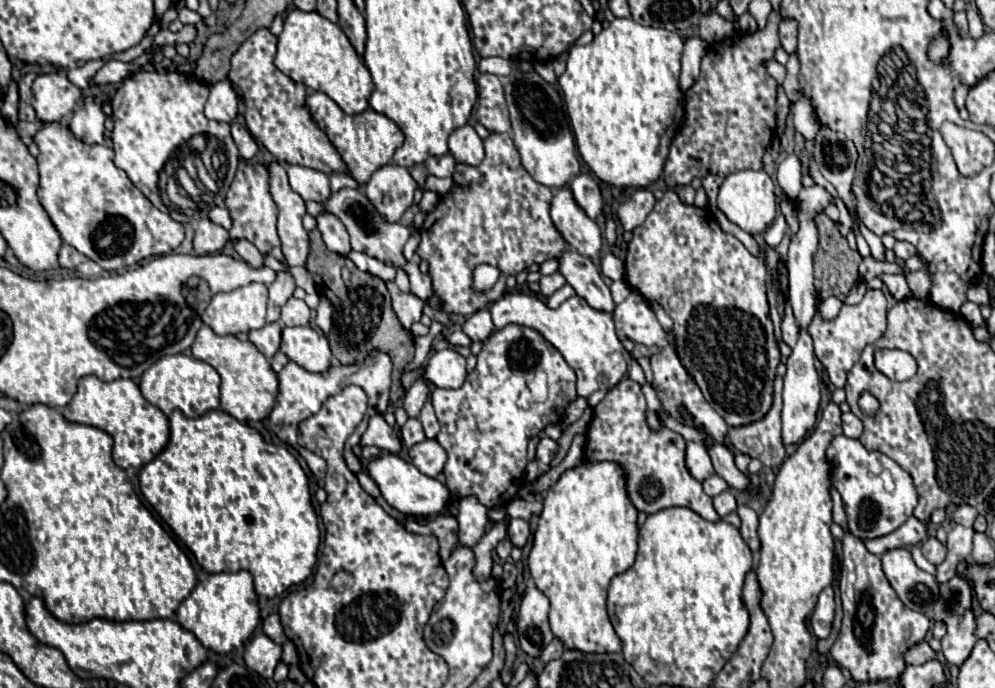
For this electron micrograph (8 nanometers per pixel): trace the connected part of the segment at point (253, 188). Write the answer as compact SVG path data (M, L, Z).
M240 160L236 178L230 184L230 190L226 196L226 208L230 210L232 222L234 222L234 226L230 230L230 240L246 238L262 254L268 254L272 250L272 246L280 246L280 238L276 232L278 208L270 196L270 188L268 188L268 180L266 180L264 172L268 172L268 168L264 164L250 164L250 162Z

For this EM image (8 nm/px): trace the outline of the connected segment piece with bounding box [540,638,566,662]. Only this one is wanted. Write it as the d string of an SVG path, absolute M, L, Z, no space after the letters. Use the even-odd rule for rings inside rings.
M554 638L554 640L544 648L544 652L542 652L540 660L542 660L542 662L550 662L550 660L560 658L560 656L562 656L562 652L564 652L564 648L566 648L566 646L564 646L558 638Z

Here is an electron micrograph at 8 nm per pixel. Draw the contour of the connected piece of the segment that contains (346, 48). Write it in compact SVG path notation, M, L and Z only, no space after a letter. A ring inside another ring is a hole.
M294 10L284 20L284 30L278 36L278 54L274 64L294 82L306 84L316 92L328 94L346 114L360 114L368 108L368 98L374 90L372 76L342 28L314 12Z

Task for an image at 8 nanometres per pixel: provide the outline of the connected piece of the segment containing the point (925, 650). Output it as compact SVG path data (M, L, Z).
M920 642L916 644L916 648L910 648L906 652L906 664L914 664L914 666L926 664L928 660L934 660L934 658L936 658L936 652L928 646L928 642Z

